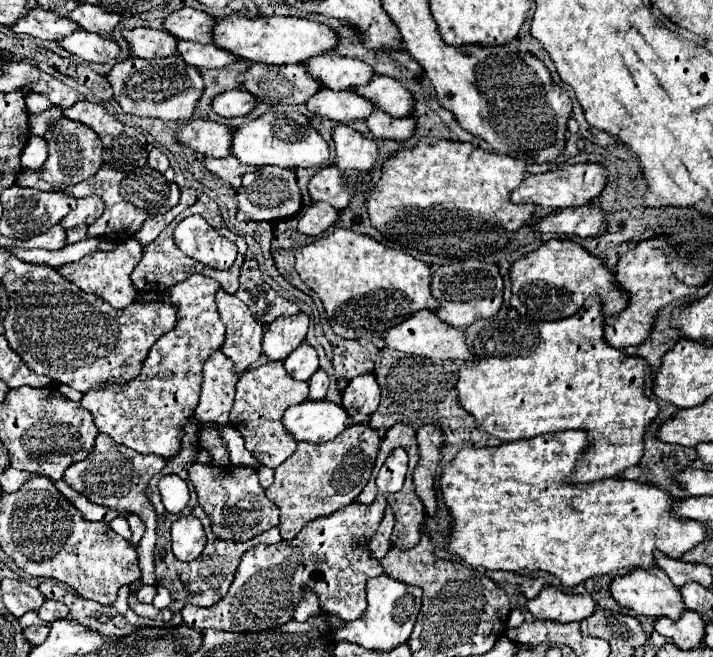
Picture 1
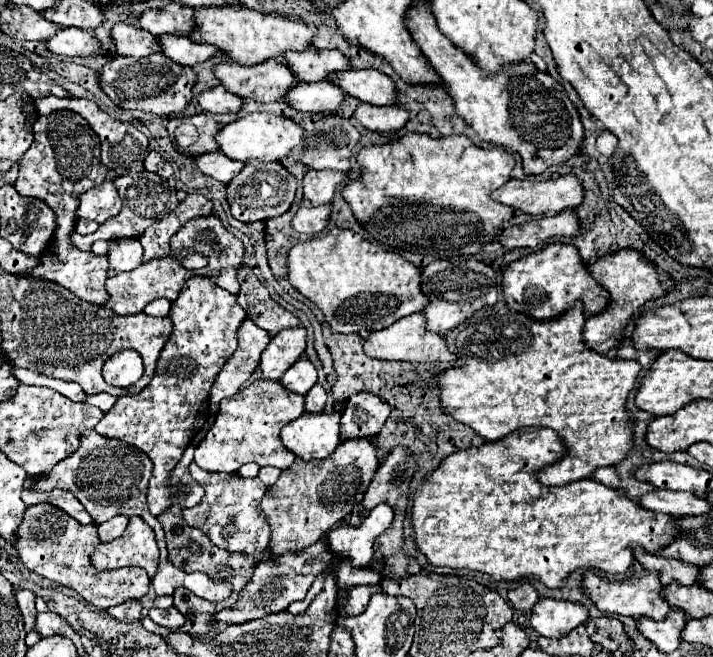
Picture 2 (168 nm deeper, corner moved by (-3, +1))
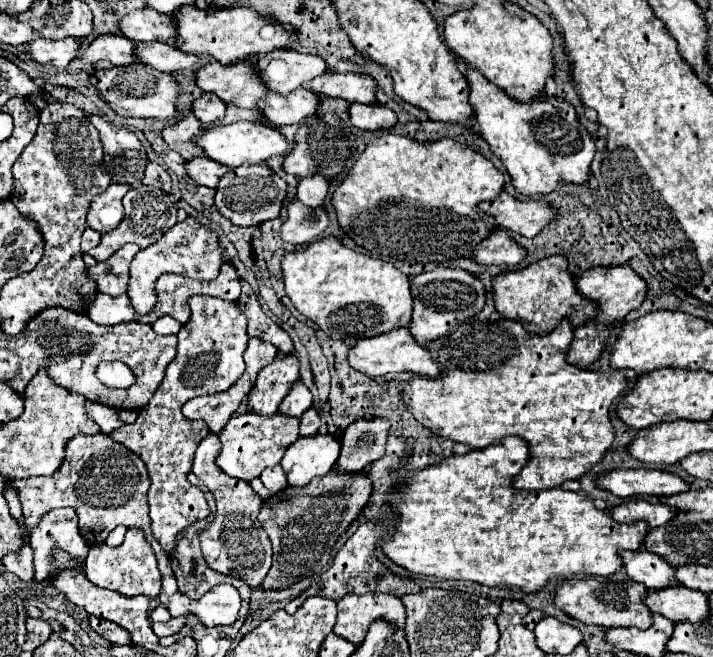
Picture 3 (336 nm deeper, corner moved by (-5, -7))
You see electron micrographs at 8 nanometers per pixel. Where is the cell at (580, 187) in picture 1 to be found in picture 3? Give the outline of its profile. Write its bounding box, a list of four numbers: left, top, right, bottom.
[480,191,558,237]

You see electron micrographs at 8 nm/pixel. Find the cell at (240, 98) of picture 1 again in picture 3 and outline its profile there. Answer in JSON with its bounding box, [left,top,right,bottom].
[190,93,226,127]

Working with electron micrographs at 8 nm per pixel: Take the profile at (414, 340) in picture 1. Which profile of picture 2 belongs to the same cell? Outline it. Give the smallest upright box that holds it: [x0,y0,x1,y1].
[366,313,456,361]

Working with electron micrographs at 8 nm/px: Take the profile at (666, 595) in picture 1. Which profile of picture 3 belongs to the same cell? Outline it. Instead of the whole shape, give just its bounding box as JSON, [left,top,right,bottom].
[554,579,652,627]

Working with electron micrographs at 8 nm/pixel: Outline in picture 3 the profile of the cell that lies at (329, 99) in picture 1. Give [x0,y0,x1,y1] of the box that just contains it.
[258,89,320,127]

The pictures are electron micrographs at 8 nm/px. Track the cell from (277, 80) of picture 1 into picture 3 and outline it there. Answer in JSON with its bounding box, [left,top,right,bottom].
[194,61,268,109]

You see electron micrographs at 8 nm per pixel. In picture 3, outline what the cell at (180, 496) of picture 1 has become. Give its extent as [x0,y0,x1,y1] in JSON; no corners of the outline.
[192,433,272,589]

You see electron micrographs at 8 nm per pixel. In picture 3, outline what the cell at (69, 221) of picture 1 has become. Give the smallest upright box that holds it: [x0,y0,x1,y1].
[88,183,132,233]

